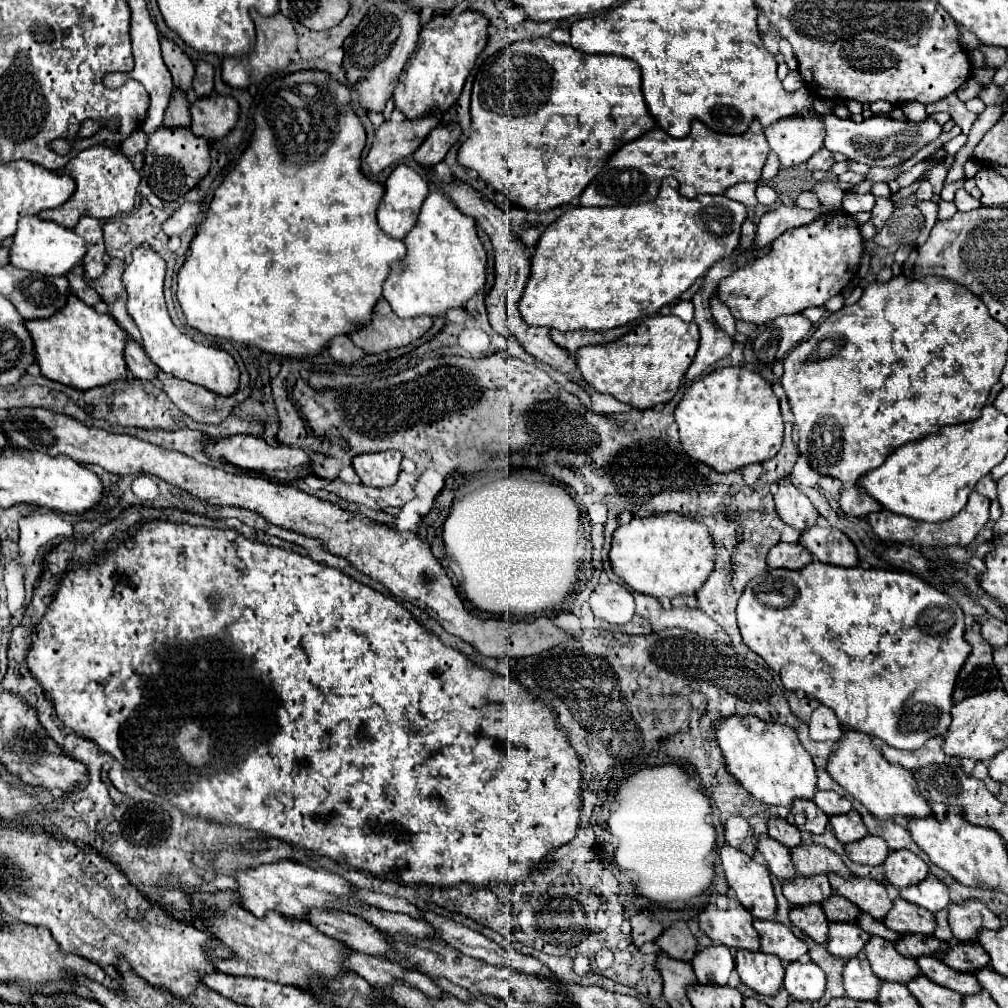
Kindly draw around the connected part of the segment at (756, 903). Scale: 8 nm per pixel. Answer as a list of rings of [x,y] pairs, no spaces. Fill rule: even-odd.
[[[729,844],[719,850],[719,856],[729,888],[733,888],[737,900],[755,918],[771,918],[777,910],[777,902],[767,866]]]

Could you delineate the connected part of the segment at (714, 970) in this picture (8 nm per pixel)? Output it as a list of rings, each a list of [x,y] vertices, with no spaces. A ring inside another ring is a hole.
[[[721,944],[703,948],[701,952],[695,954],[691,964],[693,964],[693,972],[699,982],[719,984],[719,986],[727,984],[727,978],[735,968],[731,950]]]

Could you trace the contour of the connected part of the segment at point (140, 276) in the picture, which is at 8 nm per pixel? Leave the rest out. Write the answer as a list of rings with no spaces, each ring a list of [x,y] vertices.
[[[143,246],[133,250],[131,262],[127,264],[127,268],[123,272],[123,286],[129,294],[127,310],[143,334],[143,348],[145,348],[147,356],[163,372],[173,374],[175,378],[203,386],[209,392],[215,392],[219,396],[235,394],[241,372],[239,372],[233,356],[221,348],[193,342],[189,336],[185,336],[173,324],[173,320],[167,312],[167,306],[165,306],[165,298],[163,298],[163,276],[165,276],[165,260],[151,248],[143,248]]]

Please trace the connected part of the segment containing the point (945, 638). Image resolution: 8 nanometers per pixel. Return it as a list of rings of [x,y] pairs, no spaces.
[[[811,562],[801,570],[769,570],[763,576],[757,576],[747,584],[737,604],[737,622],[739,622],[739,630],[741,630],[745,644],[751,650],[755,650],[781,676],[781,682],[787,690],[793,690],[793,692],[801,690],[807,696],[817,698],[821,704],[829,706],[837,714],[843,726],[867,732],[899,750],[919,750],[925,746],[929,738],[945,736],[951,724],[955,682],[957,682],[959,670],[963,668],[965,660],[971,654],[971,646],[963,636],[965,622],[963,622],[963,612],[957,606],[957,602],[949,598],[945,592],[939,592],[937,588],[927,584],[925,580],[909,572],[889,572],[883,568],[863,568],[863,566],[841,568],[841,566],[823,564],[823,562]]]

